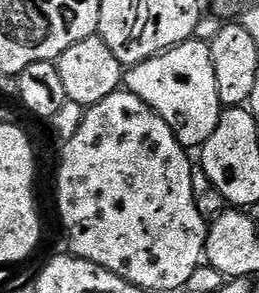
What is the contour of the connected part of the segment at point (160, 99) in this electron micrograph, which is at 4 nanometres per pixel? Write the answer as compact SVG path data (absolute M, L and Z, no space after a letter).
M200 38L187 40L146 62L131 65L124 73L123 87L142 98L142 102L174 130L174 138L178 138L183 148L203 148L220 121L222 105L218 98L218 82L214 82L214 62L210 62L208 44Z

